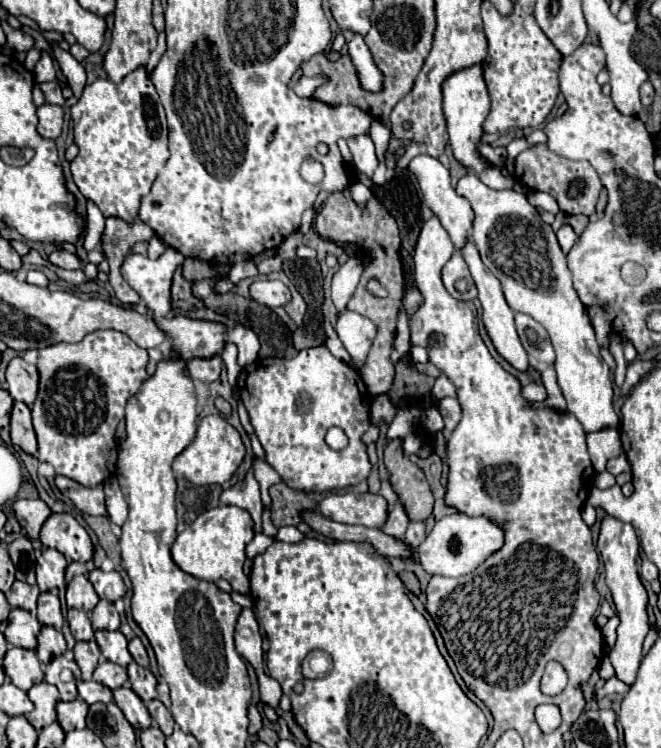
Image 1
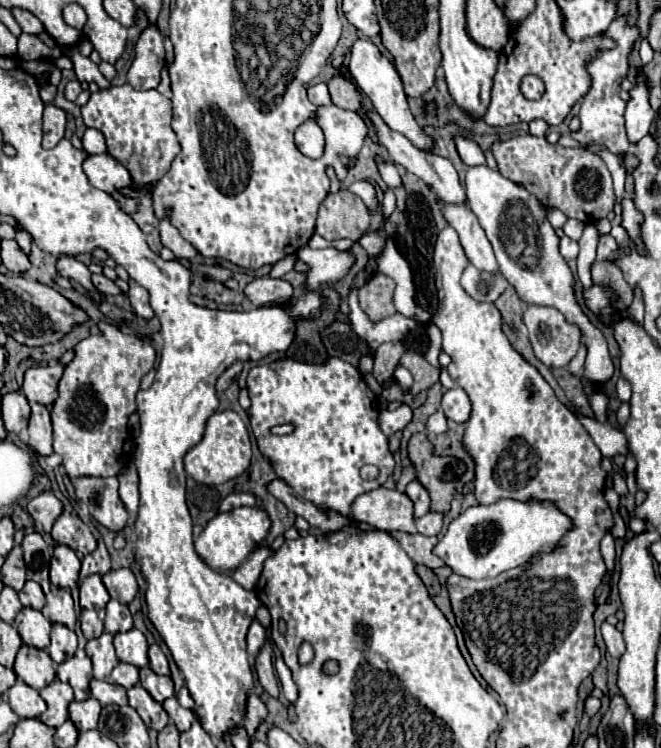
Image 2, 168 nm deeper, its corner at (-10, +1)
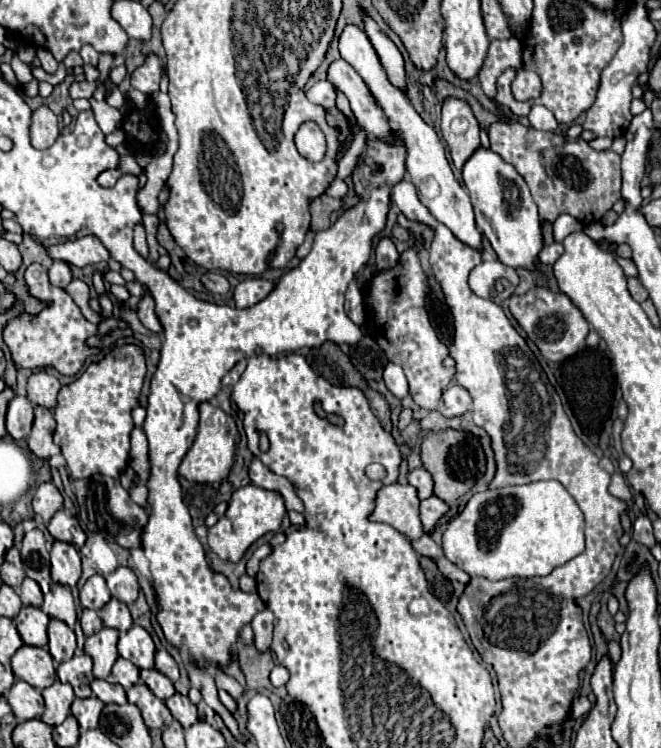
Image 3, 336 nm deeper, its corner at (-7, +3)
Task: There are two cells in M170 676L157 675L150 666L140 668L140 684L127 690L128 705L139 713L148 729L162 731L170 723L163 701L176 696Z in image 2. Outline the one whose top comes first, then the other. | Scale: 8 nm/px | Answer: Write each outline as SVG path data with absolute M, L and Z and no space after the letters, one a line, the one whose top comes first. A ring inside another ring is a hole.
M150 666L140 668L140 684L155 699L156 703L163 703L170 697L176 696L173 680L170 676L157 675Z
M141 684L127 690L127 695L128 705L139 713L148 729L162 731L170 723L169 714L165 711L163 704L156 703Z

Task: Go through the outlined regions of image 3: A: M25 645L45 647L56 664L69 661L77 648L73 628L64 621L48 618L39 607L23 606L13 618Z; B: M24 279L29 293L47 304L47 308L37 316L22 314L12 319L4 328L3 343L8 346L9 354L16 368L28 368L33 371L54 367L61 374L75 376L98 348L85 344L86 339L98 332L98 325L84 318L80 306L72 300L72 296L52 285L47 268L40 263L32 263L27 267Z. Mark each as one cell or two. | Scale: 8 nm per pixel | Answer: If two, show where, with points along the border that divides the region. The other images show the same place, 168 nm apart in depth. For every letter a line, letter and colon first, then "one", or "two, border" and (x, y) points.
A: two, border (50, 618), (46, 627), (47, 647)
B: one

